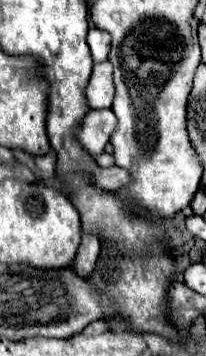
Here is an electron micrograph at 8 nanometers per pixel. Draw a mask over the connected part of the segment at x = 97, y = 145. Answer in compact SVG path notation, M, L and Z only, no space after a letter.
M94 109L84 117L84 123L76 129L76 137L84 145L84 149L92 157L96 157L104 151L114 129L116 115L112 113L112 109Z

